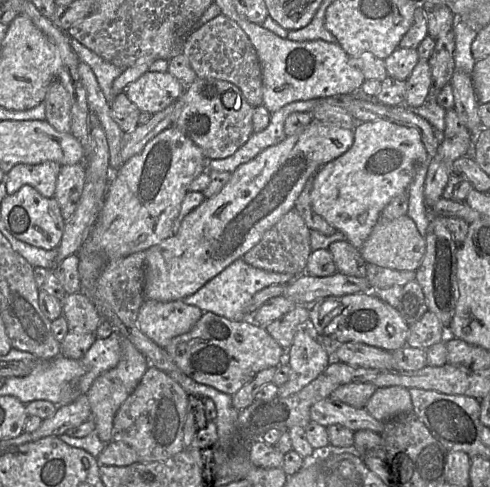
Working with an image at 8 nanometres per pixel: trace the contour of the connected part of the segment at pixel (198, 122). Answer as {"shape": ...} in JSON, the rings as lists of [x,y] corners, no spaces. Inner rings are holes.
{"shape":[[[196,78],[186,86],[184,93],[175,101],[175,126],[189,137],[203,152],[206,159],[223,159],[234,154],[253,135],[254,108],[244,98],[240,89],[234,84],[213,78]]]}

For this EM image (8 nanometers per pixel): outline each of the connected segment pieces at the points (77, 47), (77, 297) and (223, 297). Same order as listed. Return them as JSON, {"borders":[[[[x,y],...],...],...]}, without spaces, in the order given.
{"borders":[[[[70,37],[70,45],[77,55],[79,61],[86,63],[92,70],[97,83],[103,91],[106,99],[112,104],[115,94],[113,92],[114,80],[124,71],[115,66],[79,43],[75,38]]],[[[81,292],[68,294],[61,303],[62,316],[67,320],[69,330],[95,334],[102,319],[94,304],[85,295]]],[[[238,259],[208,281],[197,292],[181,301],[196,306],[203,312],[212,312],[233,321],[250,320],[247,315],[247,308],[257,292],[273,285],[287,285],[296,277],[297,275],[293,274],[275,273],[254,268],[242,259]]]]}

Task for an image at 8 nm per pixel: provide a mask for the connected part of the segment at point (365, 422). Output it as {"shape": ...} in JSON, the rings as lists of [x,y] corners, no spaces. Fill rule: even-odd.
{"shape":[[[329,398],[320,400],[311,407],[310,418],[311,422],[325,427],[341,425],[353,432],[369,430],[380,435],[386,425],[372,417],[365,408],[355,408]]]}

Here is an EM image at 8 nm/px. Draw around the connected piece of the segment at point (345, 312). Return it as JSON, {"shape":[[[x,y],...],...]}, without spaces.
{"shape":[[[371,293],[327,297],[309,305],[309,328],[316,336],[339,342],[360,342],[389,352],[406,346],[410,325],[399,311]]]}

